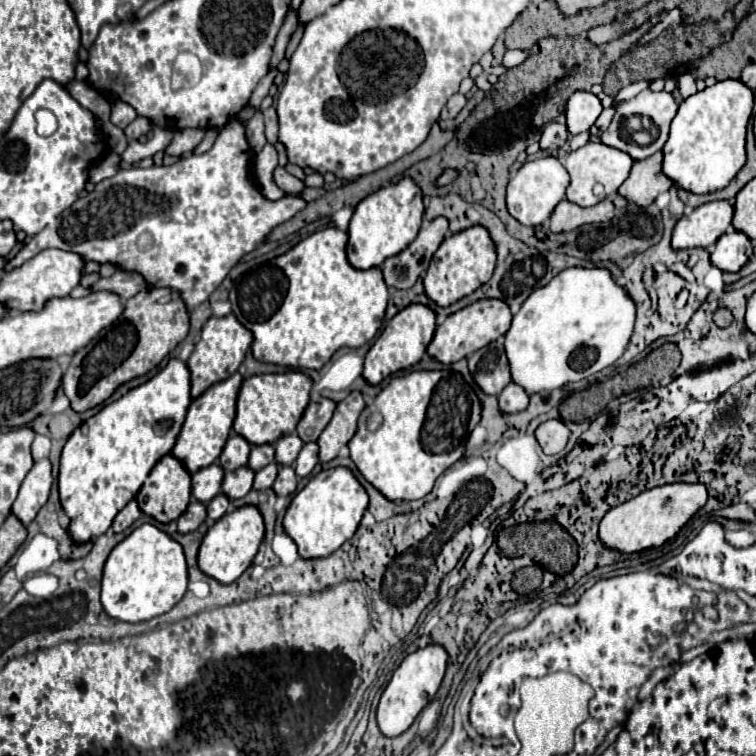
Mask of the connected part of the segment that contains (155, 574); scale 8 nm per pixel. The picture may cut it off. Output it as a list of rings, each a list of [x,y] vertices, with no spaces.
[[[149,523],[137,527],[129,537],[117,543],[105,561],[101,579],[101,605],[103,611],[117,621],[139,623],[163,615],[173,609],[185,591],[187,563],[181,545],[165,531]]]

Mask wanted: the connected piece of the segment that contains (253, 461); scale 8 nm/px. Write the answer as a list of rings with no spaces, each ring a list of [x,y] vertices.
[[[253,445],[251,453],[249,453],[247,467],[253,469],[253,471],[259,471],[259,469],[263,469],[265,465],[269,465],[273,461],[275,461],[273,445]]]

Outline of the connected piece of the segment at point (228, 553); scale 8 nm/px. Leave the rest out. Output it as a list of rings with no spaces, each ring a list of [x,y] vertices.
[[[251,505],[227,513],[205,533],[197,553],[199,569],[207,577],[219,581],[221,585],[233,583],[253,563],[253,557],[257,555],[259,545],[263,541],[263,533],[265,533],[265,525],[261,521],[261,513],[257,513],[257,509],[253,509]]]

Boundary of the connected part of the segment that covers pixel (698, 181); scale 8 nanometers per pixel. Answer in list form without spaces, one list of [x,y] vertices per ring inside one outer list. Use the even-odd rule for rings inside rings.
[[[725,79],[707,87],[691,97],[687,97],[681,105],[677,115],[671,121],[669,139],[663,147],[663,173],[681,189],[689,193],[711,193],[725,189],[729,181],[739,173],[745,165],[745,133],[747,123],[753,111],[753,91],[737,79]]]

